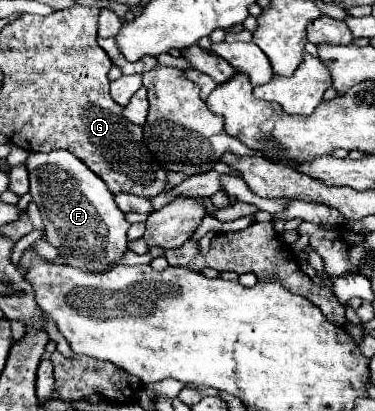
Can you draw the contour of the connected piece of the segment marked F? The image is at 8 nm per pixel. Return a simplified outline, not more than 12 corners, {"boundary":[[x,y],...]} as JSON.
{"boundary":[[68,150],[30,154],[32,202],[64,264],[128,250],[114,194]]}

